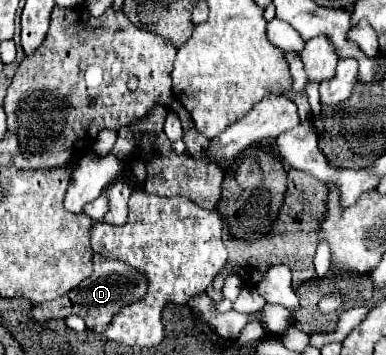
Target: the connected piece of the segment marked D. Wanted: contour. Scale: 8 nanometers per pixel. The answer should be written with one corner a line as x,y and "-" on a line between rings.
93,253
95,259
95,269
93,273
75,289
69,293
57,297
55,301
49,303
35,303
31,307
31,317
33,321
49,321
49,319
65,319
69,315
79,315
85,319
87,329
101,333
105,331
105,325
113,319
113,313
121,309
121,305
129,305
145,295
145,277
143,273
137,273
135,269
129,269
127,265
121,265
121,261
103,257
99,253

